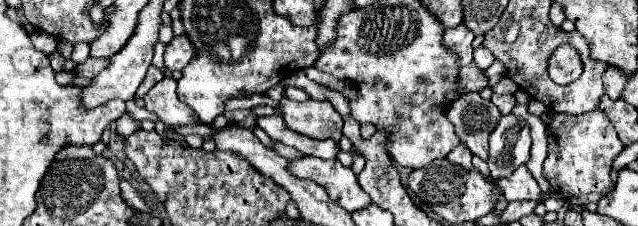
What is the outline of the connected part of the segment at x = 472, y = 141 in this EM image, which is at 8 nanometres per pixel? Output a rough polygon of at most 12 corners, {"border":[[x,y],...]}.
{"border":[[477,92],[447,110],[459,140],[487,160],[487,140],[501,112]]}

